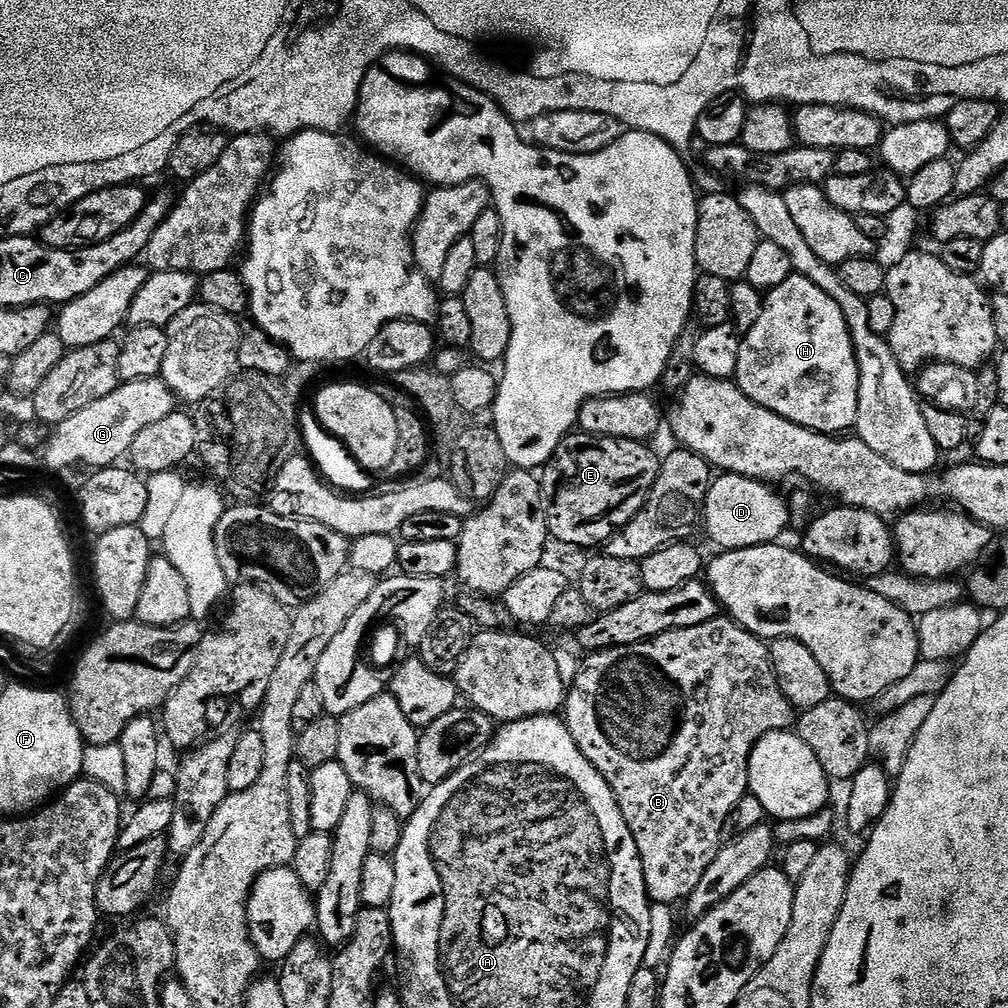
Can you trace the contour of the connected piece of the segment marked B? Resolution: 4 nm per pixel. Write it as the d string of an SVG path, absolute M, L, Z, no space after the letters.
M717 618L710 622L702 622L702 626L686 626L678 630L663 632L653 640L643 640L630 646L607 648L601 652L593 652L579 665L576 681L567 689L566 699L562 707L562 719L567 724L574 742L578 742L578 750L586 754L589 762L606 778L616 801L620 804L622 818L626 818L626 826L630 826L630 834L634 834L634 842L638 846L638 854L644 871L643 891L652 904L667 904L687 901L688 895L698 886L706 866L716 857L716 851L722 847L724 823L728 820L730 810L738 806L748 791L748 763L754 746L766 734L791 729L794 724L794 709L791 702L782 694L776 681L776 675L770 662L769 645L747 632L741 624L731 618Z

